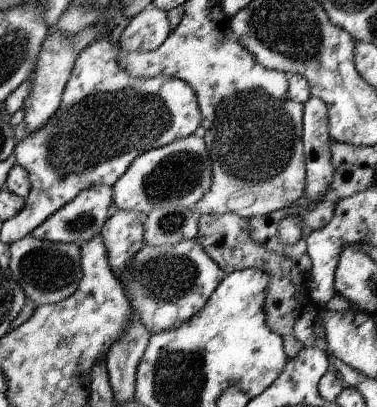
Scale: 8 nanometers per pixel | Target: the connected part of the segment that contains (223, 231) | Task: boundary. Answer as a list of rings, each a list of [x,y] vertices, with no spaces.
[[[226,212],[218,214],[199,214],[199,235],[196,240],[216,261],[222,269],[229,273],[236,270],[257,267],[264,269],[271,277],[267,287],[266,314],[267,324],[283,338],[288,359],[295,358],[304,349],[303,343],[295,336],[295,309],[299,304],[297,289],[291,277],[295,263],[284,254],[265,248],[260,242],[254,241],[251,236],[249,218],[239,216],[237,213]]]

